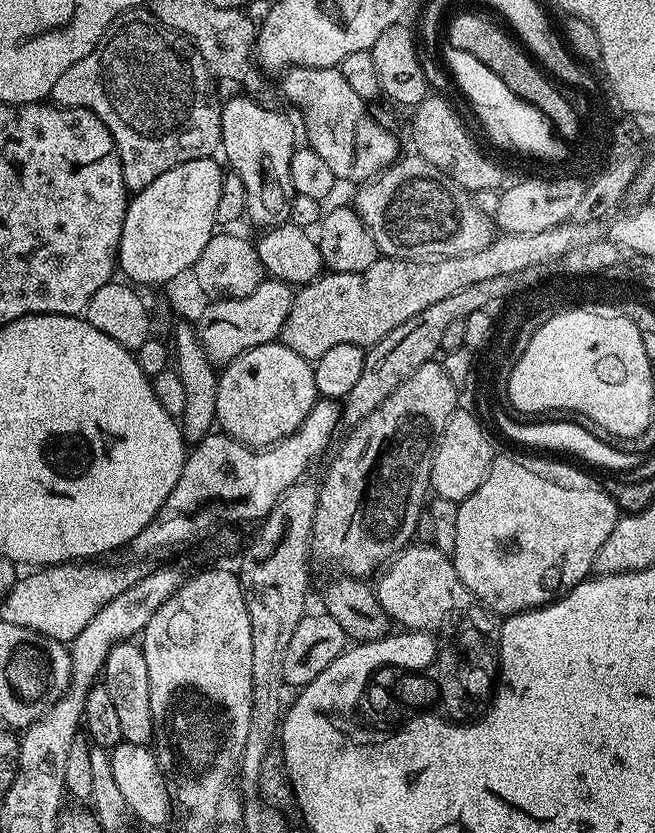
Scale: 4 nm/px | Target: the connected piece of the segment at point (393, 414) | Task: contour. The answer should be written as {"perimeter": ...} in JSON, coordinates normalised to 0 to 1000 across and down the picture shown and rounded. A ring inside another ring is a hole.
{"perimeter":[[[676,436],[646,437],[620,454],[620,459],[605,465],[602,473],[595,473],[577,492],[536,515],[537,521],[508,552],[495,581],[487,582],[489,598],[476,633],[476,663],[481,666],[496,667],[510,681],[521,682],[516,683],[521,688],[562,694],[566,687],[579,688],[631,652],[656,595],[661,531],[678,522],[681,507],[687,507],[690,496],[698,493],[696,471],[699,463],[687,459]]]}

